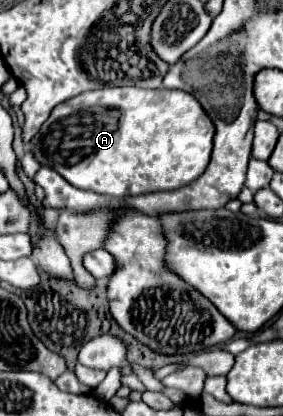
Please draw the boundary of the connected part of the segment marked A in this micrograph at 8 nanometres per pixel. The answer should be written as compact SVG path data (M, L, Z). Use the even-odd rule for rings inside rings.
M103 88L83 92L53 108L29 150L43 166L59 172L69 184L111 198L139 196L145 192L175 190L199 178L211 158L215 126L201 104L183 90L143 90L143 88Z

